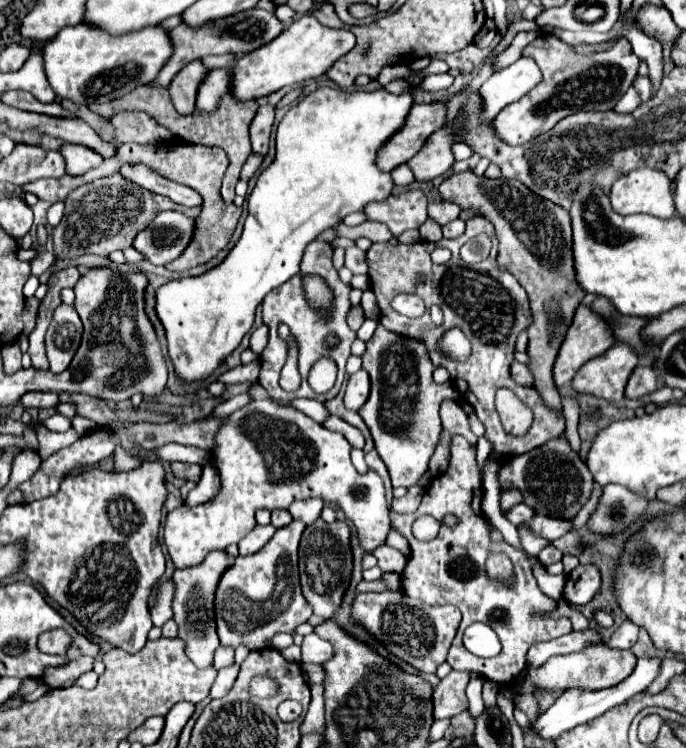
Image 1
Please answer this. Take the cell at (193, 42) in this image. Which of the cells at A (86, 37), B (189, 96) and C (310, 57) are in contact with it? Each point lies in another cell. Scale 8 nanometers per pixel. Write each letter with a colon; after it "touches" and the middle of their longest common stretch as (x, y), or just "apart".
A: touches (168, 57)
B: touches (181, 69)
C: touches (261, 46)

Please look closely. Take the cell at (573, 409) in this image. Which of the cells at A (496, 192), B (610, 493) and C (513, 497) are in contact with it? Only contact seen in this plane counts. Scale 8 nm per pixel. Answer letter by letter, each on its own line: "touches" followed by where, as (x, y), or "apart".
A: touches (560, 401)
B: apart
C: apart

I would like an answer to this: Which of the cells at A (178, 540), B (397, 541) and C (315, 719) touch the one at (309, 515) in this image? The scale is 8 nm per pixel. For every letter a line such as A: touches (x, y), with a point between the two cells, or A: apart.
A: touches (307, 498)
B: apart
C: apart

